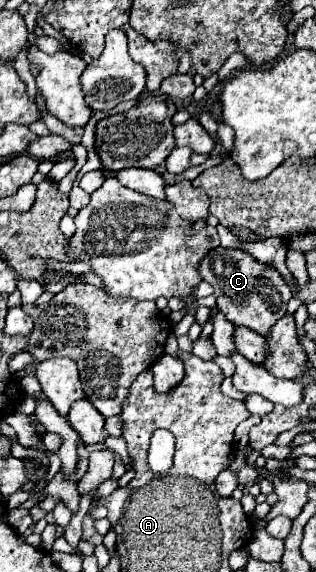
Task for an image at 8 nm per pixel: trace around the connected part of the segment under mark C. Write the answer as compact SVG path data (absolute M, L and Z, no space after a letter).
M216 247L200 263L200 275L214 287L218 299L218 309L234 325L244 325L260 335L264 335L270 325L274 325L286 313L286 305L292 297L292 289L280 277L278 269L256 261L250 253L240 249Z

